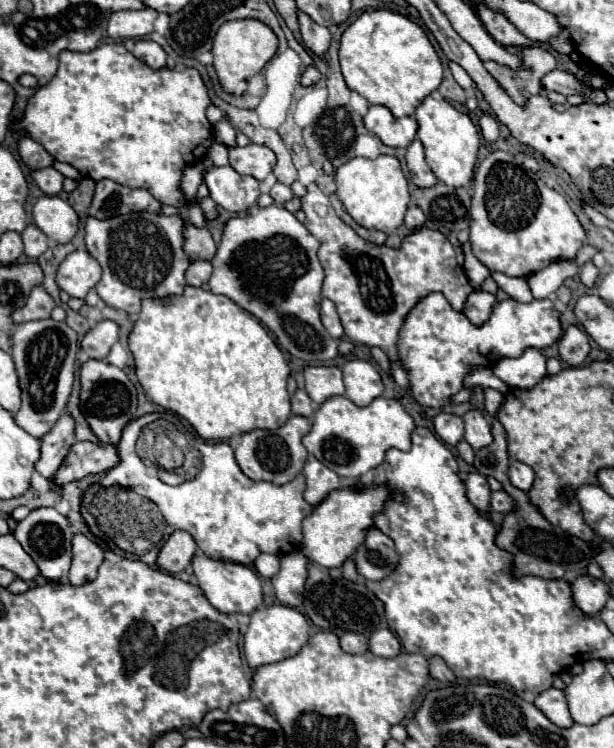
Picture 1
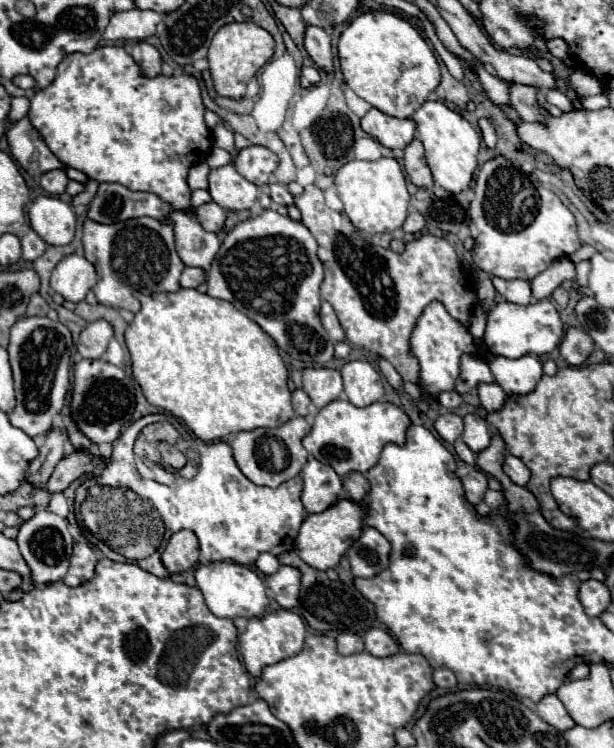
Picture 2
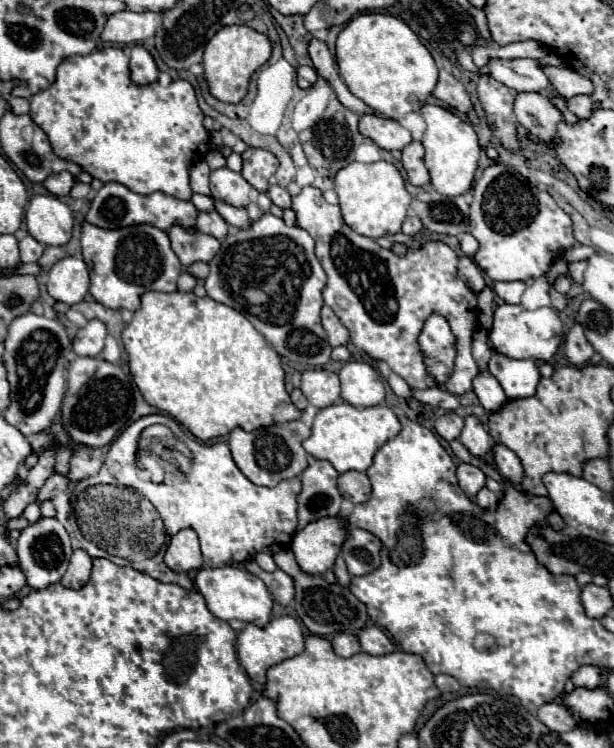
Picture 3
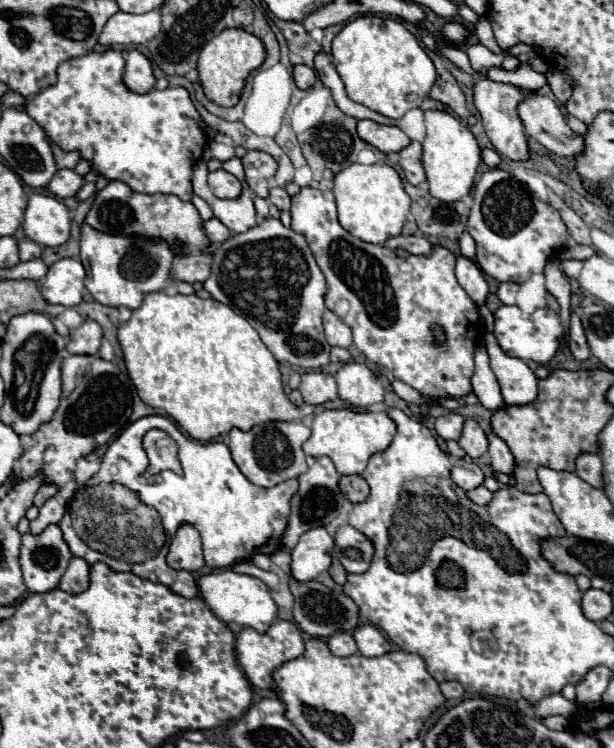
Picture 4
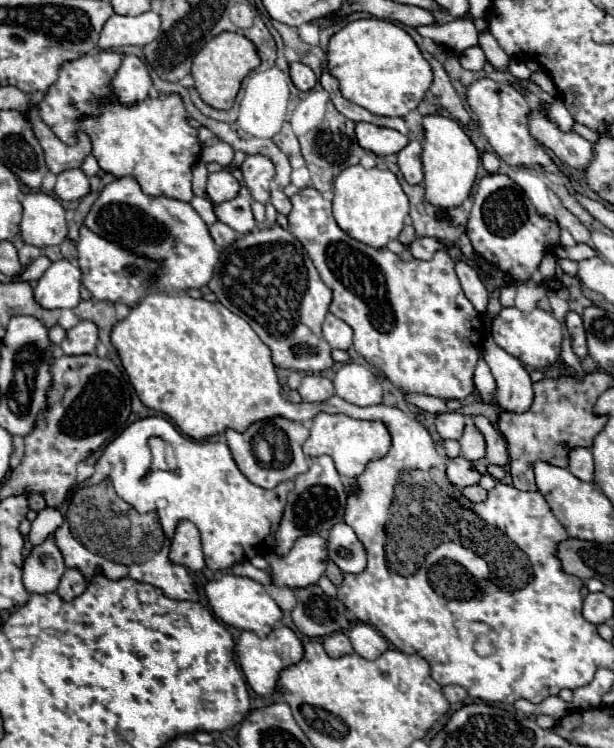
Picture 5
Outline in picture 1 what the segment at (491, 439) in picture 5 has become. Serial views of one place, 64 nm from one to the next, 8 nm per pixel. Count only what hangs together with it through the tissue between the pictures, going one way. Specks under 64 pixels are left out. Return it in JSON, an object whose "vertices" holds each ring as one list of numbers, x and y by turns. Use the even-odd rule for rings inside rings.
{"vertices":[[518,460,510,462,508,476,510,476,510,482,512,482,518,490,522,490,522,492,528,492,528,490,532,488,532,484,534,484,534,478,536,478,534,470,528,468,526,464,518,462]]}

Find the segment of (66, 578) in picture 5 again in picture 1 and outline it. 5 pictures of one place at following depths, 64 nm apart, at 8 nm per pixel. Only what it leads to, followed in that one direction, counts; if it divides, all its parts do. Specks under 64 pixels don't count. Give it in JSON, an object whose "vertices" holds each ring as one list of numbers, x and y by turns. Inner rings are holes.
{"vertices":[[74,534,72,540,72,568,70,568,70,584,80,586,92,582,96,578,98,566,104,562,106,550,92,538,84,534]]}

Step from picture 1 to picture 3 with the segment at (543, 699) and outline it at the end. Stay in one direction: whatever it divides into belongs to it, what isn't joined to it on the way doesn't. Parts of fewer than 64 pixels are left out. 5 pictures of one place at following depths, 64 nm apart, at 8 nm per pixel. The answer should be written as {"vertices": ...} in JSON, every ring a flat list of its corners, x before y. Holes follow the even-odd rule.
{"vertices":[[544,702,538,708,538,720,542,724,546,724,548,728,552,728,554,732,560,732,560,728,576,728,578,726,578,722,572,718,572,714,556,702]]}

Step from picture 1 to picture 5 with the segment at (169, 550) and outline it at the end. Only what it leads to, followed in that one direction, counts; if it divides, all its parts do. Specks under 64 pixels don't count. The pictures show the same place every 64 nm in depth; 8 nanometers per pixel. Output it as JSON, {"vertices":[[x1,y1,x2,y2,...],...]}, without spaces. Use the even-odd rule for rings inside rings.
{"vertices":[[182,520,178,524,176,536,172,538,172,546,170,546,170,560,174,564,182,564,190,568,192,572,198,572,204,568,200,532,192,522]]}

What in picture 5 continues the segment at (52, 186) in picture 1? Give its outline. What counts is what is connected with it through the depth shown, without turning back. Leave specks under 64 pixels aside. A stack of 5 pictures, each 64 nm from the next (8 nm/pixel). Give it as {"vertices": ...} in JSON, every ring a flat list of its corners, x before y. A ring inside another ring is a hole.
{"vertices":[[68,170,68,172,60,172,54,192,60,200,80,200,90,192,90,184,88,178,82,174,82,170]]}

